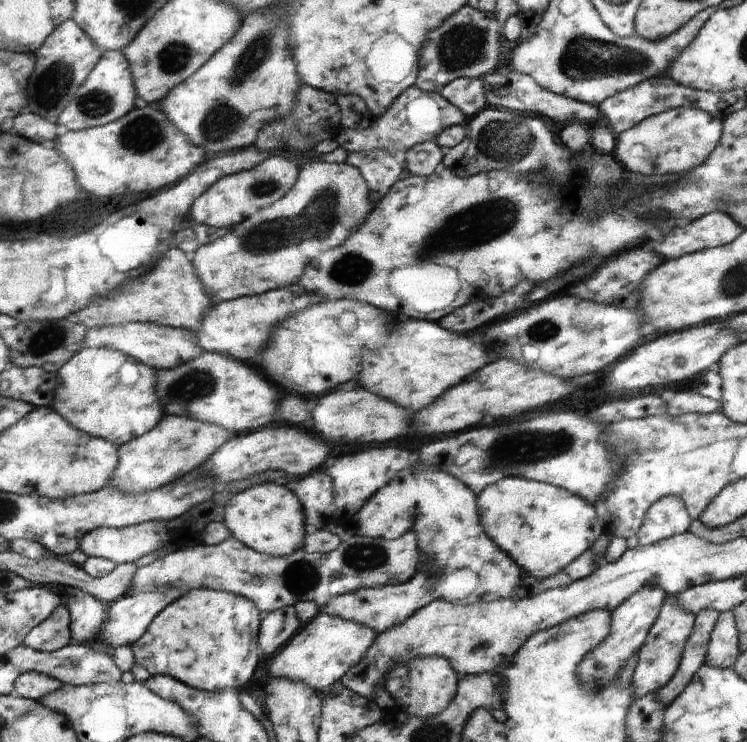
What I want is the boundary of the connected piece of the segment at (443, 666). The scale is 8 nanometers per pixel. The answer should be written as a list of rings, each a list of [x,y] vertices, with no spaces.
[[[443,656],[412,658],[407,663],[395,667],[387,676],[384,687],[394,698],[395,708],[412,716],[436,716],[444,712],[458,694],[460,676]]]

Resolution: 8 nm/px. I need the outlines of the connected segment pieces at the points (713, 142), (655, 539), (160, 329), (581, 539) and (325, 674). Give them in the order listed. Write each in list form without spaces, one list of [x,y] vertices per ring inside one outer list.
[[[680,107],[641,120],[616,138],[614,158],[628,171],[638,174],[665,175],[690,172],[698,168],[719,146],[723,121],[709,112]]]
[[[665,496],[647,511],[637,535],[638,544],[659,543],[690,530],[691,524],[691,514],[685,502],[678,496]]]
[[[131,322],[88,329],[85,346],[92,348],[114,348],[128,356],[131,361],[152,368],[168,369],[179,367],[202,356],[207,351],[199,344],[194,331],[148,322]]]
[[[506,477],[504,480],[497,480],[496,484],[479,492],[477,496],[480,496],[480,516],[484,516],[484,528],[488,528],[487,535],[492,536],[491,539],[496,540],[495,543],[511,556],[518,566],[535,577],[550,578],[558,574],[583,552],[591,549],[599,540],[599,536],[606,532],[595,504],[574,492],[568,492],[566,488],[550,483],[532,481],[524,477]]]
[[[318,613],[267,662],[270,676],[288,678],[308,684],[310,688],[323,691],[340,680],[356,664],[362,662],[367,651],[374,646],[378,634],[367,625],[340,616]]]

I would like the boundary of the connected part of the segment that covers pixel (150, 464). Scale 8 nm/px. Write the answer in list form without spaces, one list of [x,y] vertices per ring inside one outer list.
[[[166,415],[158,426],[139,436],[130,443],[120,445],[120,462],[108,488],[118,488],[120,492],[148,492],[174,483],[179,478],[201,468],[211,456],[234,438],[230,429],[191,417]]]

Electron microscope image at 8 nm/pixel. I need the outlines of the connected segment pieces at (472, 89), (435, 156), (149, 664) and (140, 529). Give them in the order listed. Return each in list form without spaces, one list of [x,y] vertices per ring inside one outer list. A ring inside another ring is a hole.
[[[460,77],[452,83],[448,83],[440,93],[470,120],[486,106],[484,88],[487,88],[487,85],[484,84],[482,78],[470,80],[470,78]]]
[[[435,142],[418,143],[406,152],[404,167],[410,170],[412,175],[427,177],[434,174],[444,158],[443,154],[444,150]]]
[[[192,589],[181,595],[174,603],[156,615],[156,624],[148,629],[148,636],[140,644],[132,644],[135,664],[149,672],[149,676],[168,675],[192,688],[204,692],[216,692],[222,689],[244,686],[258,666],[258,622],[260,612],[256,605],[244,595],[212,590]]]
[[[156,521],[130,525],[124,528],[97,528],[95,531],[88,532],[87,535],[83,536],[79,548],[88,557],[100,556],[100,558],[111,560],[114,564],[119,565],[134,563],[138,558],[151,554],[158,548],[164,548],[165,543],[168,541],[170,541],[170,532],[168,532],[166,524],[164,521]]]

